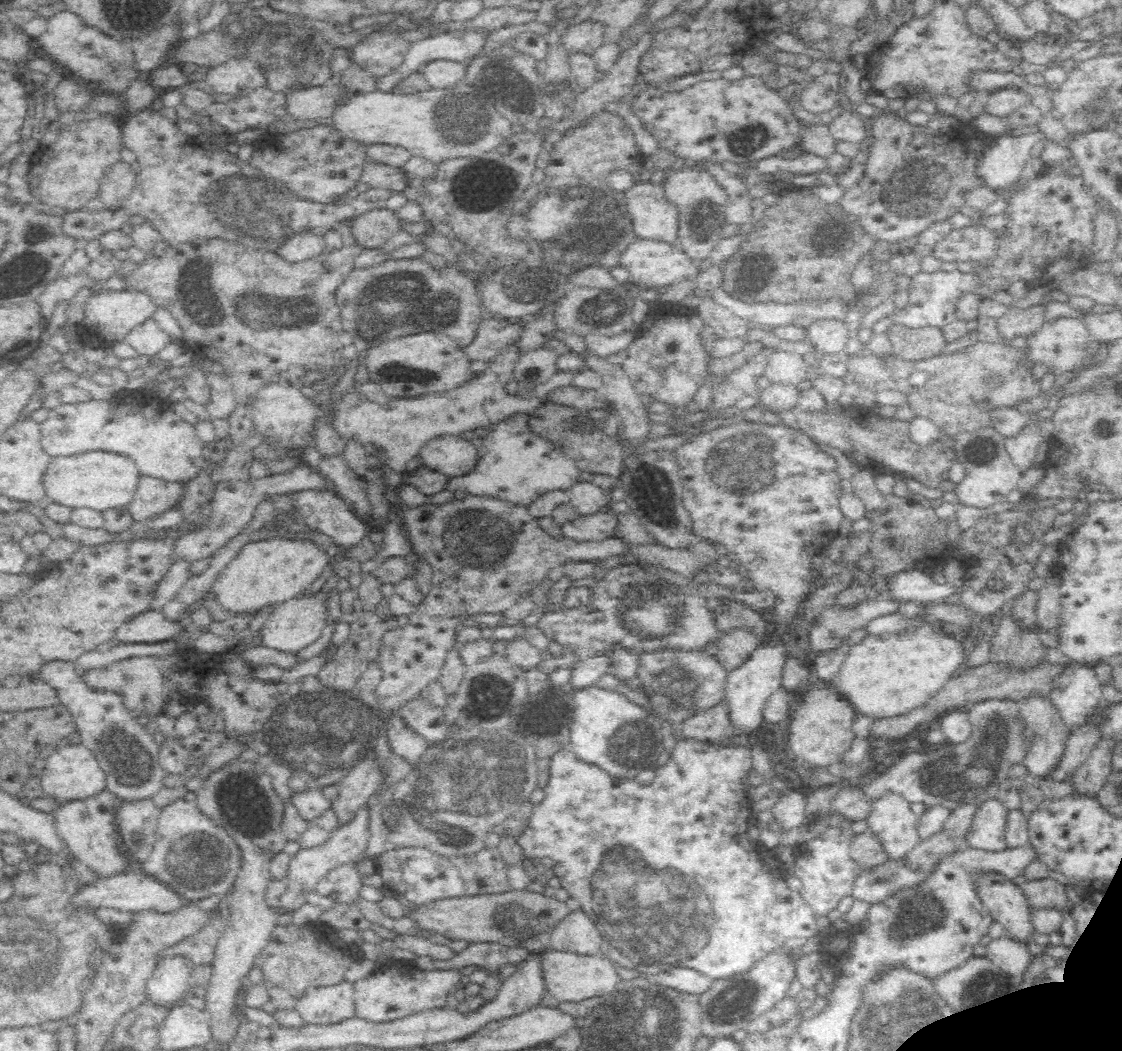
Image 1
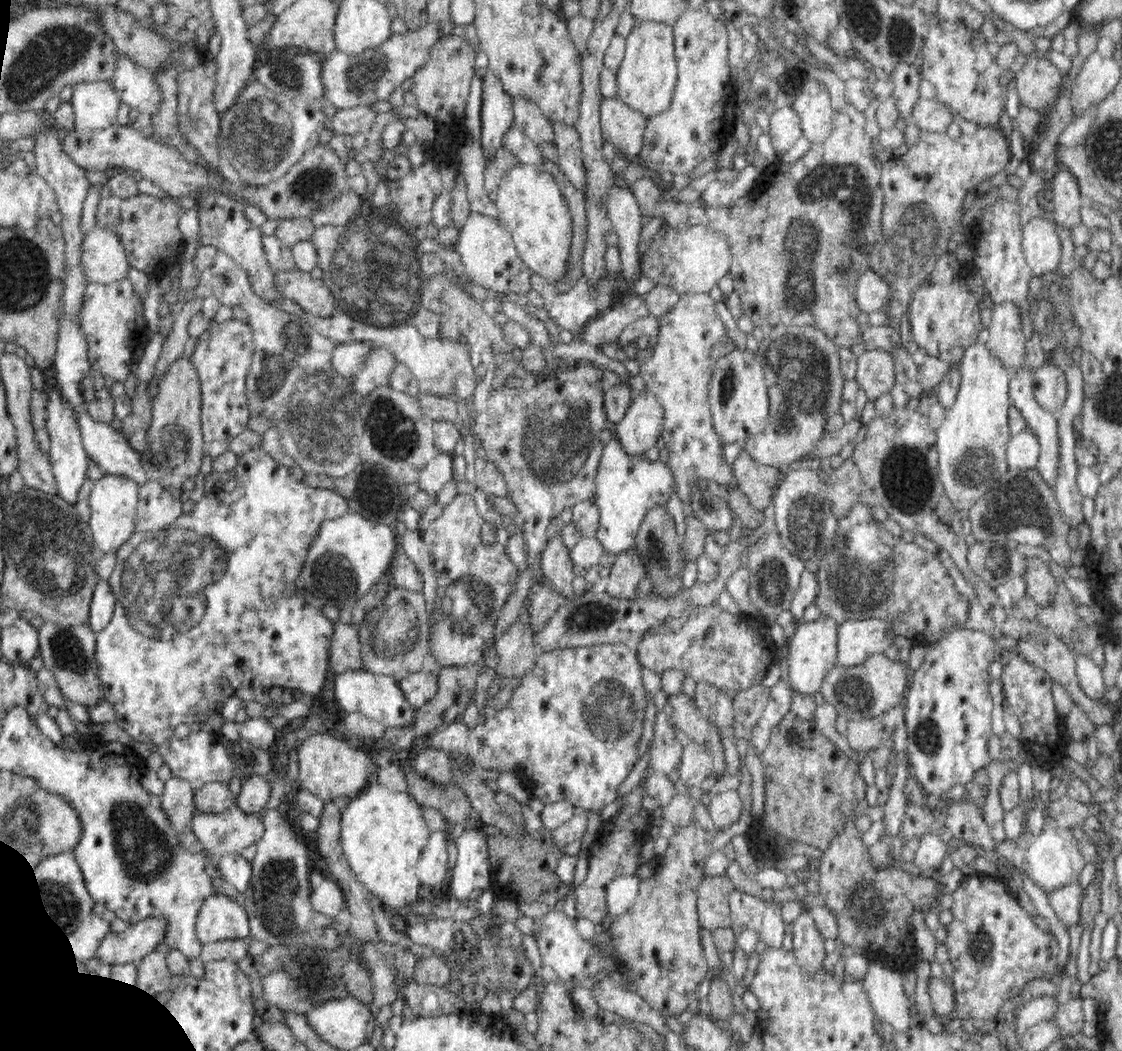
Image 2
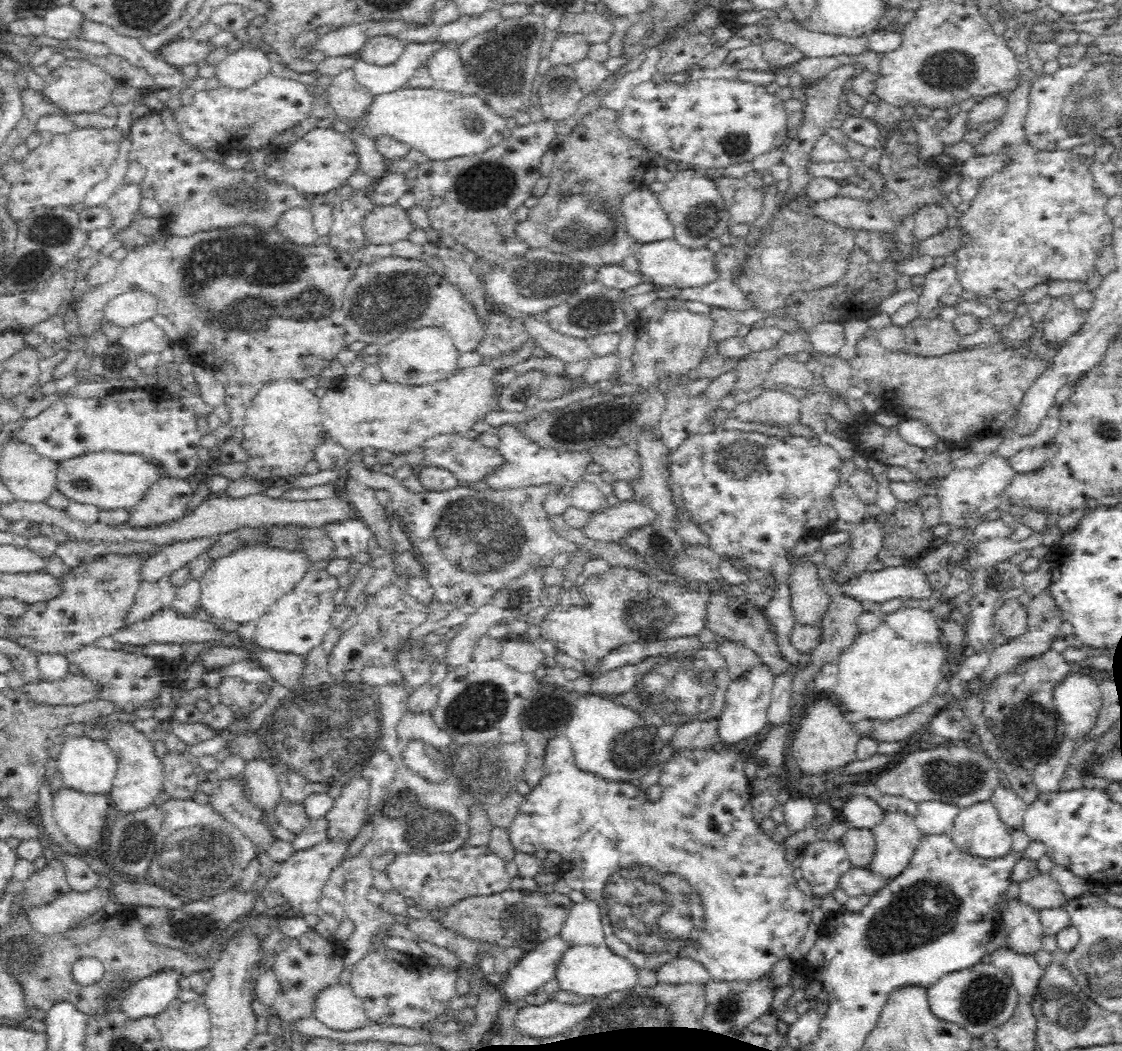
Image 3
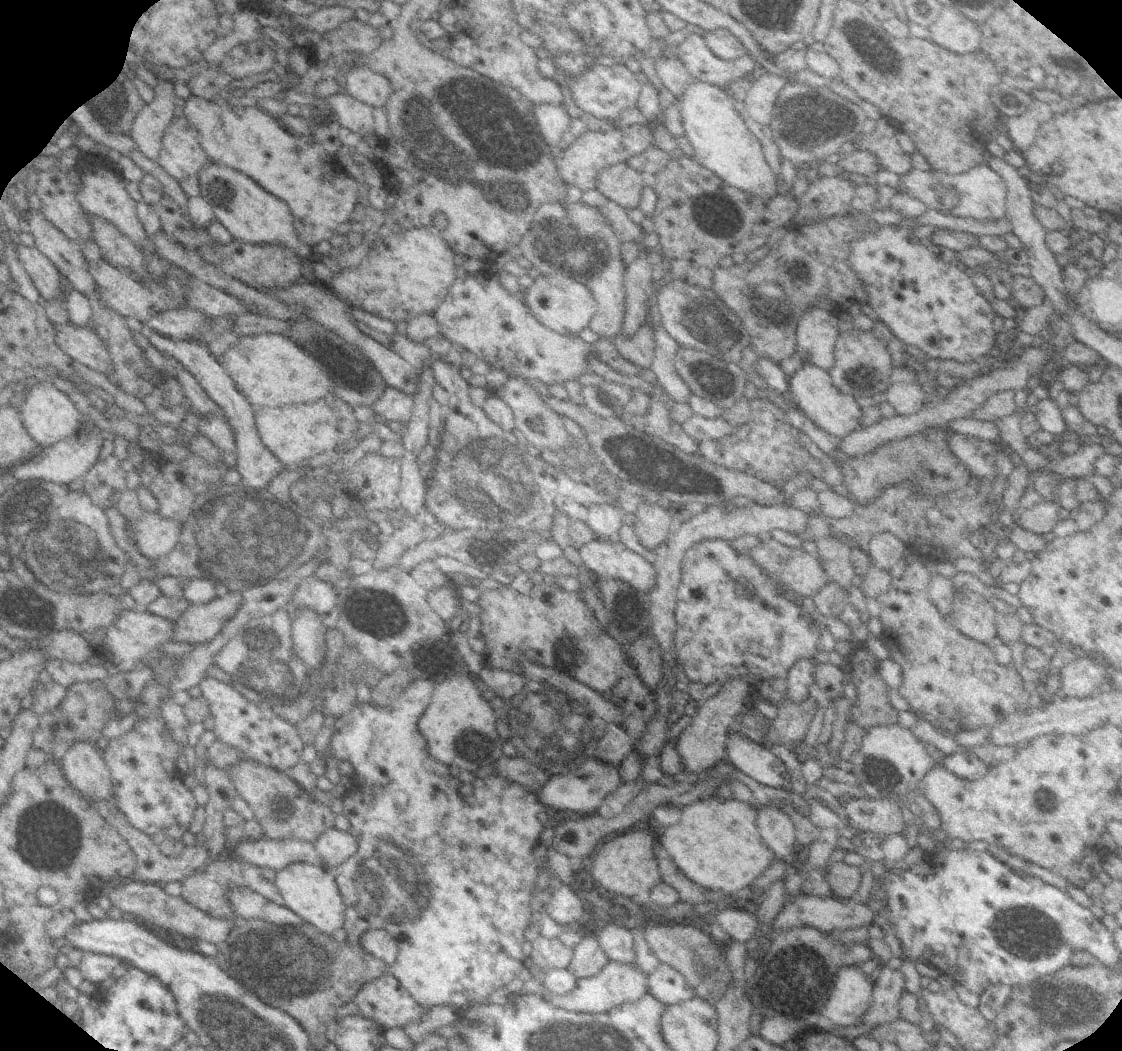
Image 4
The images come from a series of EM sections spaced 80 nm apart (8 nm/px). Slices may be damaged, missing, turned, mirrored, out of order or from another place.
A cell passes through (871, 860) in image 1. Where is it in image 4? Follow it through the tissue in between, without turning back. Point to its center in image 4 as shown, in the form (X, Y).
(588, 958)

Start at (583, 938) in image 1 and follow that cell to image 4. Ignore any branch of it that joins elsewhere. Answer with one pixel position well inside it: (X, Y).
(336, 846)

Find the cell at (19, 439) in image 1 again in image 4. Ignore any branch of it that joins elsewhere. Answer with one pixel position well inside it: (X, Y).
(182, 155)

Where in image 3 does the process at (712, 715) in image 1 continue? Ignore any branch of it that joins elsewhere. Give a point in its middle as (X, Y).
(701, 735)

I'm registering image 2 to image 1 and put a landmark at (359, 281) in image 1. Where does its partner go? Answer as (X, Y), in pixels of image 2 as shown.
(822, 346)

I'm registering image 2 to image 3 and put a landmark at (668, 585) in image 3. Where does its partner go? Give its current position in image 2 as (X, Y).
(492, 627)

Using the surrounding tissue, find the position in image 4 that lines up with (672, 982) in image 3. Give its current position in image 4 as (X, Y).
(359, 950)

